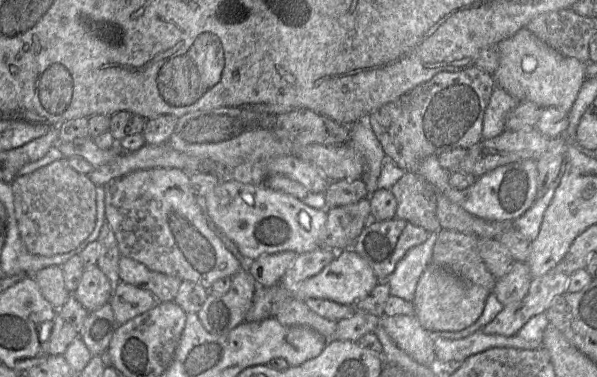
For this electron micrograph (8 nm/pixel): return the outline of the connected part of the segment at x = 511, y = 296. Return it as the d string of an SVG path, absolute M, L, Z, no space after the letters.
M515 261L510 271L497 279L493 293L503 306L522 300L532 282L529 265L525 261Z

